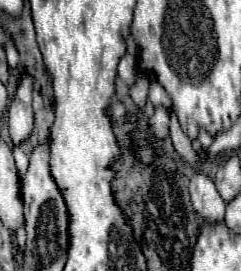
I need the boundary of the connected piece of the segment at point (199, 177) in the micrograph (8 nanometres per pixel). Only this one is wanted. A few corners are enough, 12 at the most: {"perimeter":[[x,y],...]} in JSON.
{"perimeter":[[205,173],[191,177],[193,209],[211,223],[223,221],[225,201]]}

